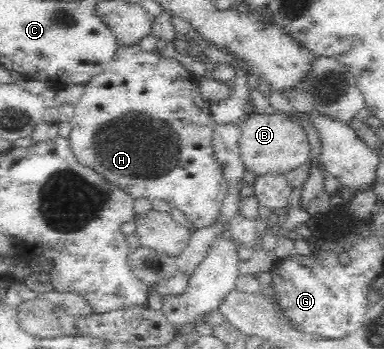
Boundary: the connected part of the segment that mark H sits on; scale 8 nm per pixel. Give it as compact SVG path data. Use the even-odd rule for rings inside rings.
M140 46L118 47L103 72L83 84L83 94L74 105L74 115L70 122L71 131L68 141L74 156L81 164L95 169L95 172L105 176L107 180L123 186L123 189L127 190L127 193L131 193L131 196L135 199L147 197L151 200L159 198L167 201L171 208L176 207L185 213L187 222L190 221L196 229L201 229L210 226L217 219L223 198L226 196L226 186L221 165L217 163L212 147L213 133L217 124L210 115L210 104L205 101L199 92L197 81L198 78L185 69L179 61L165 59L160 54L147 54L147 52L143 52Z

